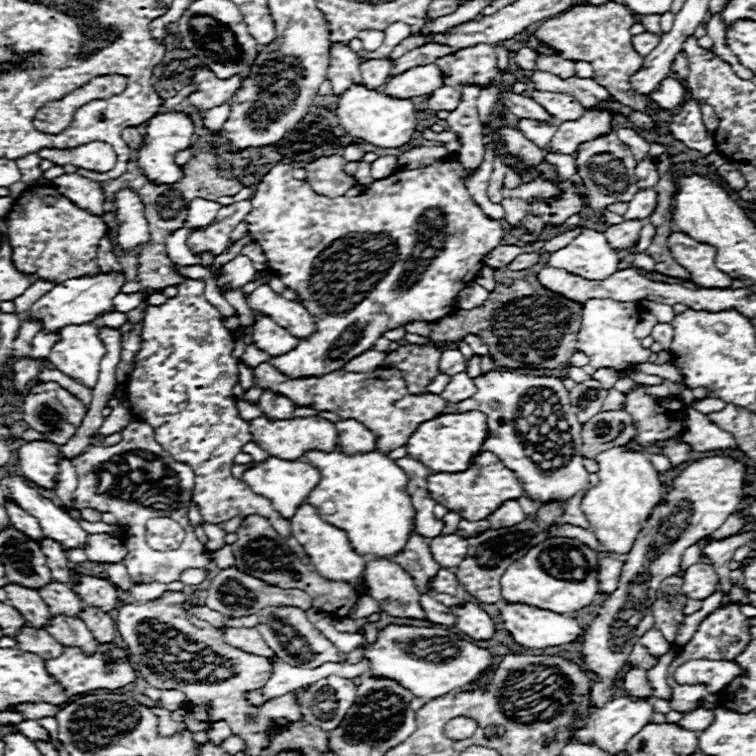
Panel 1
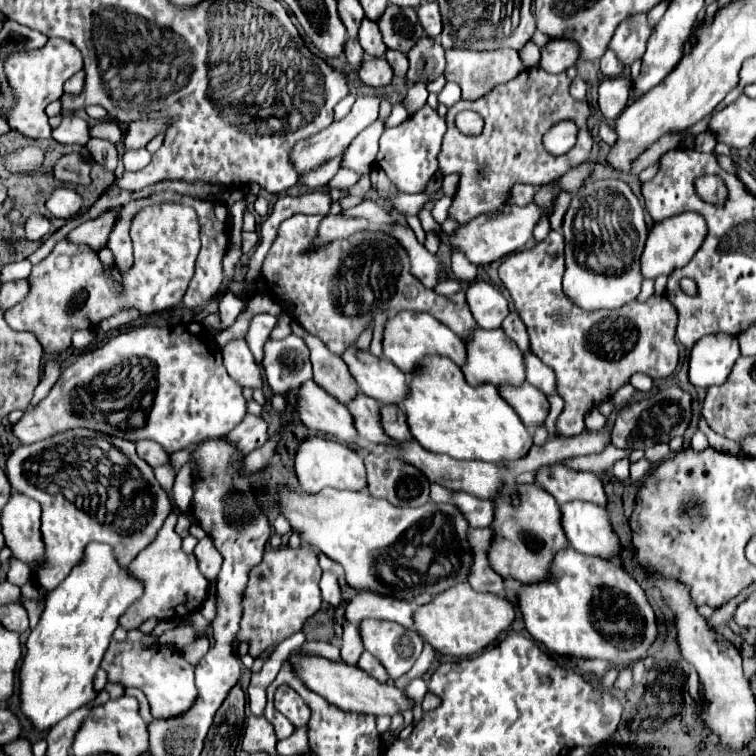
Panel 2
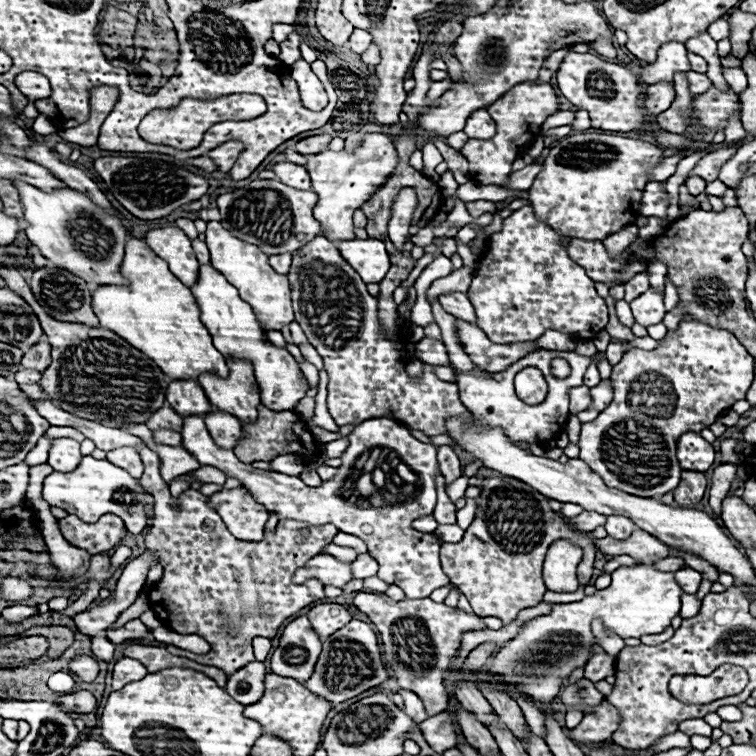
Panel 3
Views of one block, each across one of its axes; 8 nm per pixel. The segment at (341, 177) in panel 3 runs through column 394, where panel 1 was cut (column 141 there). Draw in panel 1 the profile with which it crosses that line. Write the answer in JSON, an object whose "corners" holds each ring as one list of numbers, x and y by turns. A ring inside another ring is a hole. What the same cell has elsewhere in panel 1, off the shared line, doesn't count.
{"corners":[[166,112,156,114,146,124,146,136,144,136,144,148,140,152,140,168,146,172,146,176,156,184,174,184,182,178,180,166,174,162,174,154,180,150,186,150,190,146,194,134,194,124,188,114,184,112],[150,164,150,166,146,166]]}

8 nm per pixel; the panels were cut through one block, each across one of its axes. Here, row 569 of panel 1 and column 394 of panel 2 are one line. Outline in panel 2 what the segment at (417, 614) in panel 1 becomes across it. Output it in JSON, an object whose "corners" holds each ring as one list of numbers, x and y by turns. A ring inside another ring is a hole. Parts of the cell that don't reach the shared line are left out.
{"corners":[[350,346,344,350,342,360,346,362,358,388,378,402,402,402,408,392,408,378,384,356,374,356,370,352]]}

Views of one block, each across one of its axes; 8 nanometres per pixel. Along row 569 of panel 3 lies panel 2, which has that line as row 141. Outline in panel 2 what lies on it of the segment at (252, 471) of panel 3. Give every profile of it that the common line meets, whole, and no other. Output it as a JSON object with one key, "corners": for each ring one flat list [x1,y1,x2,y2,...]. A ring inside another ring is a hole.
{"corners":[[428,104,422,106,402,124,384,130,380,138,380,150,376,156,376,168,386,172,386,176,390,178,390,182,398,192,404,192,404,194,422,192,428,180,436,172,436,154,442,146,444,132,446,132,444,118,438,116,438,112,432,110]]}

